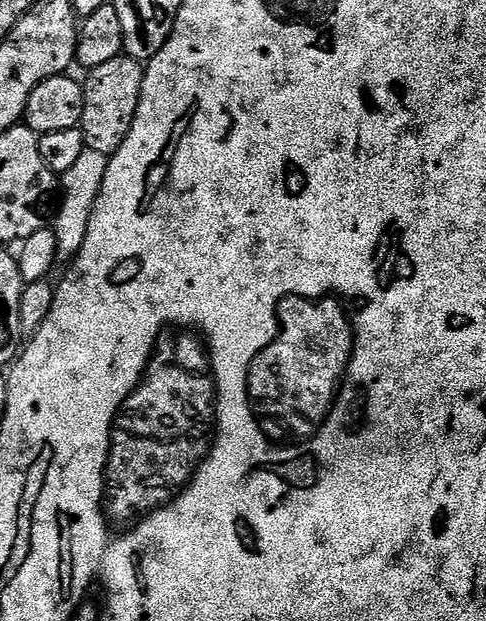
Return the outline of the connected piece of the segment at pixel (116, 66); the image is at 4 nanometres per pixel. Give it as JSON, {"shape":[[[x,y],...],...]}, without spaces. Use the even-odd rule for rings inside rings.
{"shape":[[[124,55],[109,59],[109,63],[86,74],[87,81],[82,82],[85,111],[81,115],[79,128],[83,131],[88,149],[101,151],[101,155],[110,158],[121,147],[121,143],[125,143],[125,135],[129,135],[129,127],[133,127],[133,119],[137,115],[144,68],[144,62]]]}

